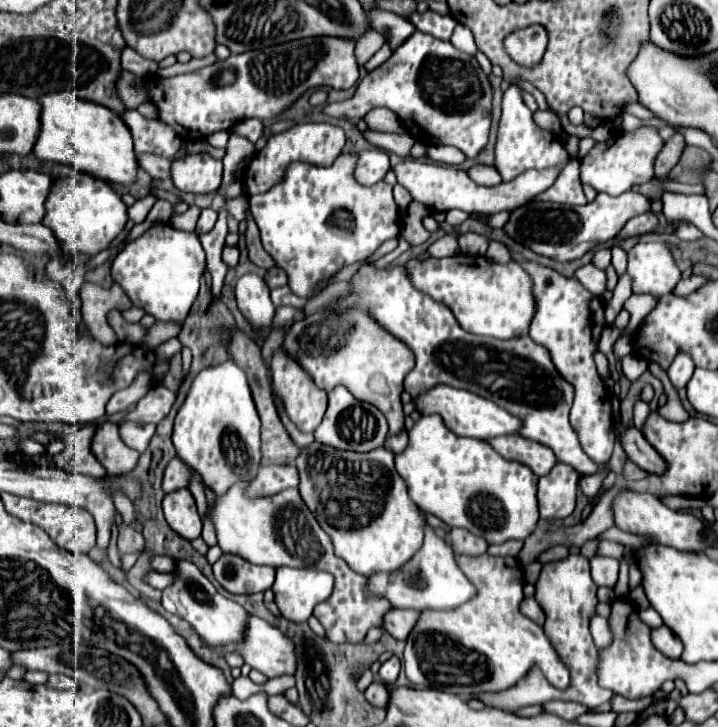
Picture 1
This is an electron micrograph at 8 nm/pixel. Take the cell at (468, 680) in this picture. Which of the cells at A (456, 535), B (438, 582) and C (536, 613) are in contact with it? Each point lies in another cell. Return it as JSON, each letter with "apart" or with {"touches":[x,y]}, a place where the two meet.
{"A":{"touches":[470,554]},"B":{"touches":[464,602]},"C":{"touches":[525,615]}}

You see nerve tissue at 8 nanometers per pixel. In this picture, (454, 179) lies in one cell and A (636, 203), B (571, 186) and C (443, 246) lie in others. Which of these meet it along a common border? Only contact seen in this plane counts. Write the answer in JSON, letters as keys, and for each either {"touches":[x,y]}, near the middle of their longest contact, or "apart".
{"A":{"touches":[522,204]},"B":{"touches":[550,186]},"C":"apart"}

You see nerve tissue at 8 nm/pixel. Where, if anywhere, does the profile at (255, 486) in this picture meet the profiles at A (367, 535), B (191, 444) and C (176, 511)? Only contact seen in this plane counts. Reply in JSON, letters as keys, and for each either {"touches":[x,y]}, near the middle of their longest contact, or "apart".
{"A":{"touches":[297,474]},"B":{"touches":[256,476]},"C":"apart"}

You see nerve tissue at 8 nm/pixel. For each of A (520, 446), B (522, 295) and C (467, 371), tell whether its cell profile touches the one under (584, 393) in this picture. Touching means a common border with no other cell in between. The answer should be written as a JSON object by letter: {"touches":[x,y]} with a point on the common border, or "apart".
{"A":"apart","B":{"touches":[533,295]},"C":{"touches":[572,400]}}

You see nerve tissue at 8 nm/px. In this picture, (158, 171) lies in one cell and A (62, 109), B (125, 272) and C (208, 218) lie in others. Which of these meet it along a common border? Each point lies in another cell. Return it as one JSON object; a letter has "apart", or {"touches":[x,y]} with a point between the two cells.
{"A":{"touches":[136,160]},"B":"apart","C":"apart"}

